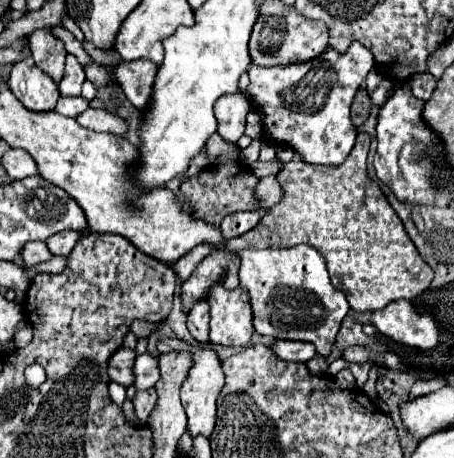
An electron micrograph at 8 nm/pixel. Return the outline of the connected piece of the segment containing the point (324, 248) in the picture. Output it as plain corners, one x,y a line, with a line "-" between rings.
359,133
355,147
339,167
313,167
309,163
303,163
299,155
293,155
293,159
285,163
283,171
277,175
279,185
283,187
283,199
271,211
267,211
257,223
257,227
247,231
247,235
239,235
235,239
223,239
223,247
231,251
243,251
243,249
283,249
307,243
325,257
331,283
341,293
345,293
351,309
355,311
377,311
397,299
415,299
417,295
429,289
433,271
429,263
419,255
417,247
411,243
401,219
387,203
379,185
369,179
367,153
369,153
369,135

